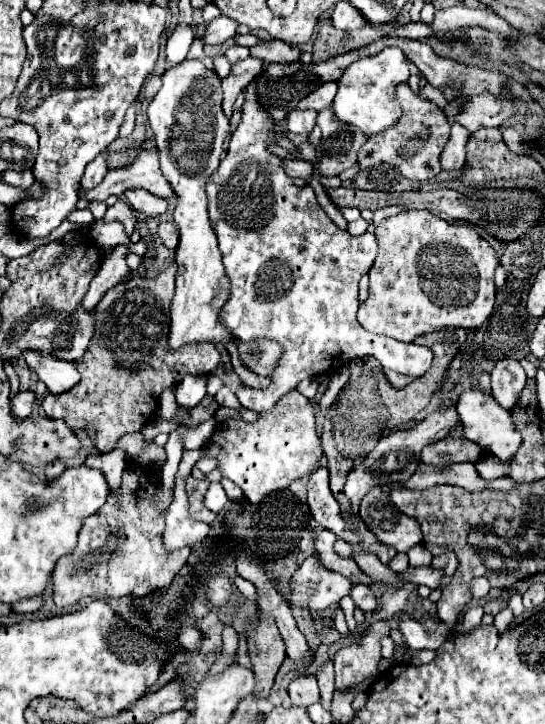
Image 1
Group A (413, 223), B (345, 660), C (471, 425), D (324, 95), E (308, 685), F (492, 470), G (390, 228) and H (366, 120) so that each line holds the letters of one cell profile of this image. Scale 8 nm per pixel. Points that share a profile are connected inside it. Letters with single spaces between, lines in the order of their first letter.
A G
B
C
D
E
F
H

